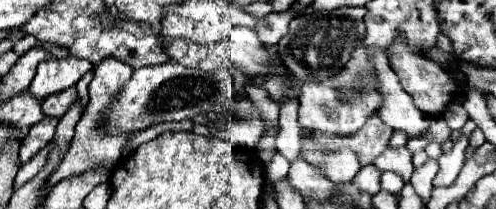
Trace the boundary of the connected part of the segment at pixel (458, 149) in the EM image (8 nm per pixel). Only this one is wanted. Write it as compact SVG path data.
M463 135L463 137L453 145L453 149L451 149L449 155L445 155L442 159L440 159L440 157L437 159L439 173L437 173L437 177L433 179L434 187L447 187L447 185L453 184L457 173L459 173L463 166L463 161L465 161L463 149L465 149L467 145L469 145L469 137Z

